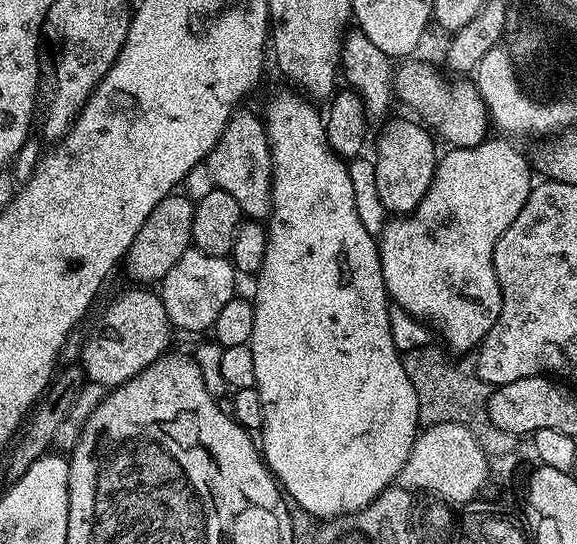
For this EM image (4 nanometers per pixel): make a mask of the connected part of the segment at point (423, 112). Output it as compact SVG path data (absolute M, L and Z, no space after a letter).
M406 63L393 72L393 94L399 100L402 98L441 142L443 139L450 143L446 145L451 148L479 147L492 131L492 116L486 110L486 100L473 82L462 77L453 81L449 83L430 63Z

